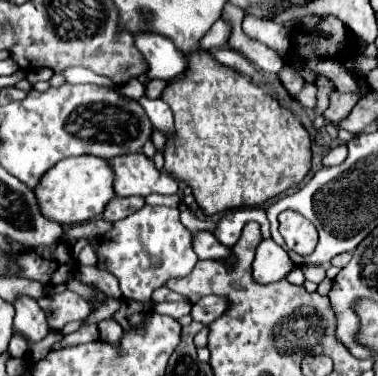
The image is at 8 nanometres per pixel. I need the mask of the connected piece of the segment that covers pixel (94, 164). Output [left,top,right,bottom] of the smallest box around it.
[35,155,113,225]

